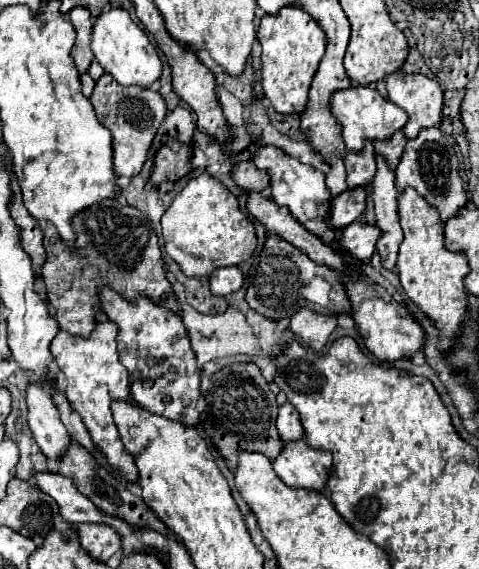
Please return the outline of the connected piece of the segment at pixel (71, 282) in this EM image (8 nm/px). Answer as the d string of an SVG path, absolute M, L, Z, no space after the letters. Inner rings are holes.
M105 198L77 212L71 218L71 226L77 236L73 248L61 238L43 244L47 258L41 268L41 278L61 330L77 336L91 334L91 328L95 326L95 304L99 304L97 292L103 286L109 286L131 300L137 294L147 294L157 304L165 304L165 308L179 314L179 304L175 304L175 296L171 296L171 284L163 276L163 258L157 234L147 226L137 208L121 204L115 198Z

